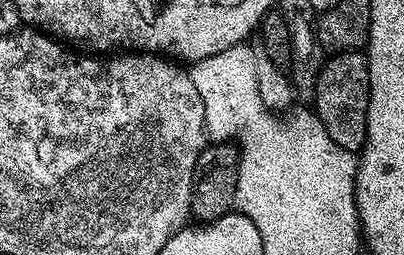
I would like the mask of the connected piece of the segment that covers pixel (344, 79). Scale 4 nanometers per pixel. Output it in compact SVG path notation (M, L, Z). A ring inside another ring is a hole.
M360 50L338 51L330 54L317 74L317 88L311 102L317 120L327 129L327 137L335 145L354 153L360 152L367 137L367 105L369 104L369 60Z

